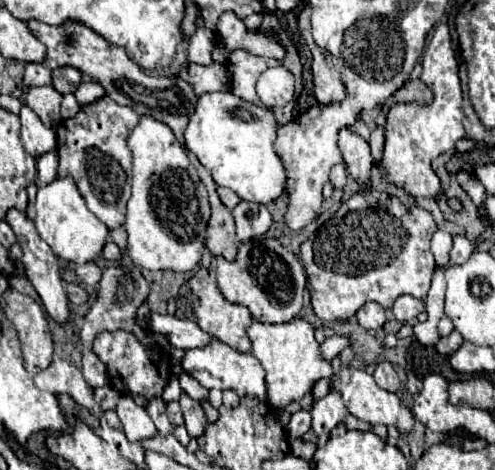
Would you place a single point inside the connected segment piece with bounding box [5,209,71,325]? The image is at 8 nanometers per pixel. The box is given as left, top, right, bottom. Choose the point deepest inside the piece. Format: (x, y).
(41, 265)

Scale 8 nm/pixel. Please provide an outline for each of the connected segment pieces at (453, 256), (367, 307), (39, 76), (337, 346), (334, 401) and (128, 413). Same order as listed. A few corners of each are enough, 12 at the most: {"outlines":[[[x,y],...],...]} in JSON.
{"outlines":[[[465,235],[453,237],[447,267],[465,263],[473,245]],[[365,303],[357,321],[369,331],[385,325],[385,309],[379,303]],[[27,63],[25,87],[49,85],[51,69],[43,63]],[[333,335],[321,343],[323,359],[331,361],[349,345],[349,337]],[[337,391],[315,401],[311,429],[329,435],[343,422],[347,409]],[[121,395],[115,411],[129,441],[157,435],[149,413]]]}

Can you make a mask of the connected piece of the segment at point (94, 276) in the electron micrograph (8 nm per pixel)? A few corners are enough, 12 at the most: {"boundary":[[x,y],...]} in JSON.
{"boundary":[[95,263],[67,267],[79,275],[83,285],[97,287],[101,269]]}

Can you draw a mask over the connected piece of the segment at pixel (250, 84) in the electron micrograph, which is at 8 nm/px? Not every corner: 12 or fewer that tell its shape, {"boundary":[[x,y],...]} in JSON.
{"boundary":[[233,51],[227,59],[231,91],[261,105],[255,83],[271,59]]}

